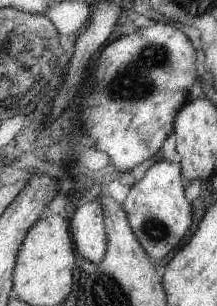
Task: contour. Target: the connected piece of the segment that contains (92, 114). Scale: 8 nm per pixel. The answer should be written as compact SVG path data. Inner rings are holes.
M156 23L149 28L138 28L130 35L122 35L116 42L102 50L92 70L92 88L84 88L82 108L76 124L82 130L74 130L77 138L89 143L96 150L108 154L110 163L120 172L128 172L161 151L170 134L180 108L188 99L189 90L200 79L196 61L197 42L187 38L184 32L168 24Z

